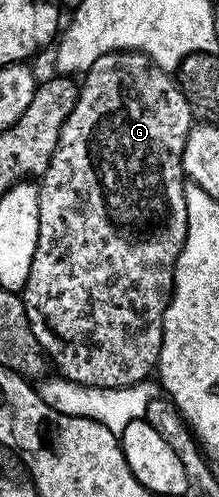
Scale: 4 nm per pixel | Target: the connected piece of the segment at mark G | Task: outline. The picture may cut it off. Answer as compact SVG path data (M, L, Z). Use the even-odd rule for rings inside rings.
M114 50L101 56L85 71L81 78L77 104L61 128L53 160L41 175L39 187L39 231L37 248L33 252L33 264L29 268L29 280L23 285L21 297L23 307L33 328L33 336L41 344L50 365L55 366L60 375L70 382L86 386L132 386L148 381L156 373L163 339L163 321L167 306L171 303L171 293L175 290L175 265L181 256L187 235L187 209L185 208L185 175L183 172L183 153L185 140L193 125L191 105L178 81L168 71L156 66L150 58L137 50Z

